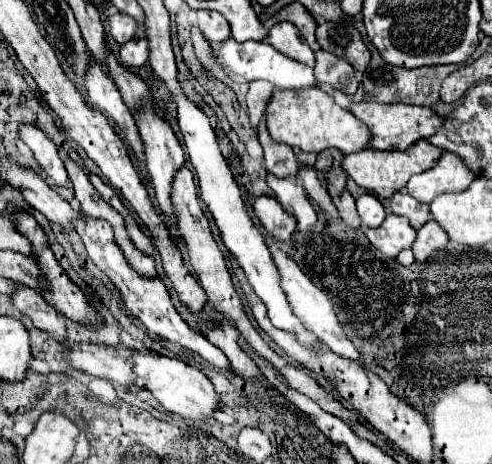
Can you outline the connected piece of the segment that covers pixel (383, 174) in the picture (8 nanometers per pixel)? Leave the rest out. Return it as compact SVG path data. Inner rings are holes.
M418 140L414 146L410 146L404 152L380 152L380 150L366 148L362 152L348 154L344 158L342 166L358 186L370 190L380 200L386 200L386 198L392 198L398 190L402 190L414 174L420 174L420 172L436 166L440 156L442 156L442 150L438 150L434 144L430 144L428 140Z

